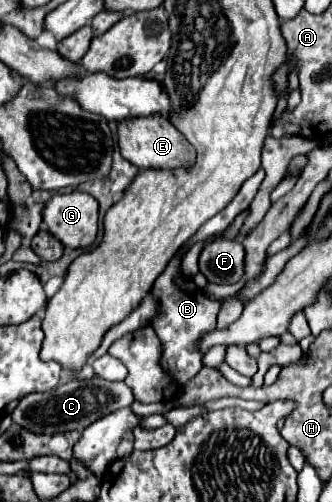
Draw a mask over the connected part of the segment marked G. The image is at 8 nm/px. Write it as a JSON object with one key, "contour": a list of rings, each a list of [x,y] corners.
{"contour":[[[77,189],[65,195],[53,195],[45,203],[43,223],[65,247],[87,247],[97,237],[99,205],[91,195]]]}

